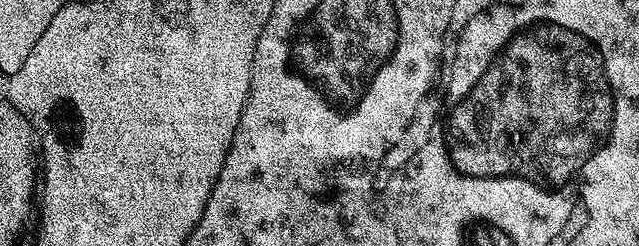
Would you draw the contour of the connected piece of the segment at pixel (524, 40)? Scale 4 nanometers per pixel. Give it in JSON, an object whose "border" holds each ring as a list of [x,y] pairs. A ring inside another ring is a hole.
{"border":[[[535,17],[535,21],[515,25],[503,37],[503,45],[487,57],[483,73],[471,81],[471,89],[459,101],[439,109],[439,149],[451,165],[451,173],[459,173],[467,181],[523,181],[523,185],[555,197],[555,193],[579,185],[587,165],[611,145],[615,113],[619,113],[619,101],[615,101],[615,85],[611,85],[607,57],[603,57],[599,41],[587,37],[583,29],[559,25],[551,17]]]}

